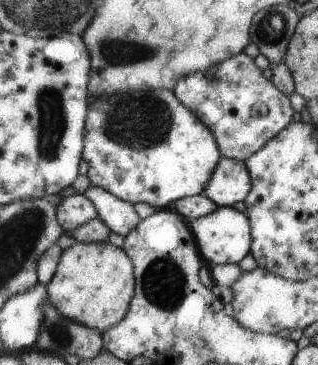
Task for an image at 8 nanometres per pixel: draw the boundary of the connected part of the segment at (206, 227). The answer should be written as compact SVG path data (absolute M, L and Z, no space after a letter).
M233 206L217 207L213 212L199 217L189 225L206 264L216 266L241 262L249 252L252 252L253 235L250 217Z

